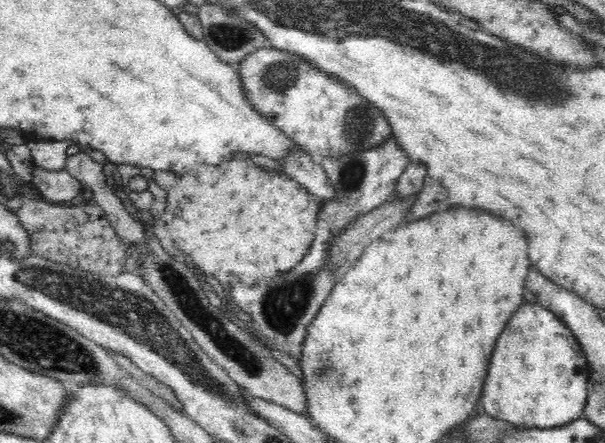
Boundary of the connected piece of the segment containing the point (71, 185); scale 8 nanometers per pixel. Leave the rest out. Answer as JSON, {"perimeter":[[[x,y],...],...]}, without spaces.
{"perimeter":[[[34,163],[31,183],[39,189],[47,201],[58,204],[73,201],[79,195],[82,187],[82,183],[66,169],[63,171],[45,171]]]}

